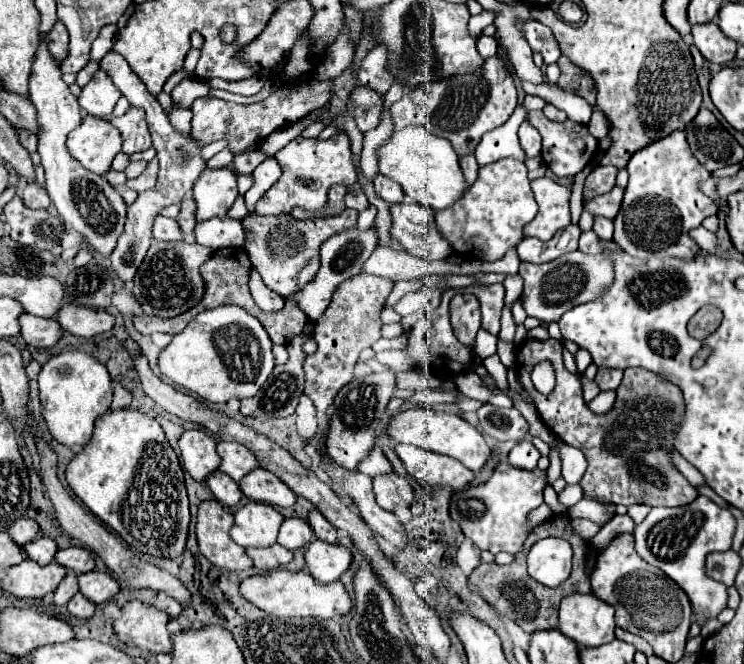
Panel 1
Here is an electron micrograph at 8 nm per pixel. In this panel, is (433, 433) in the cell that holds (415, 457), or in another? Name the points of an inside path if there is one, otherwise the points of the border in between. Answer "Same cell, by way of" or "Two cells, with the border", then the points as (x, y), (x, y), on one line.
Two cells, with the border (395, 443), (413, 445), (427, 452), (450, 456), (476, 473)

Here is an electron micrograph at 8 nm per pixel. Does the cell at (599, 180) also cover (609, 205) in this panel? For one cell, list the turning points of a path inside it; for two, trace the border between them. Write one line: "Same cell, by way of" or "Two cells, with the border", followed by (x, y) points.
Two cells, with the border (585, 202), (592, 200), (597, 196), (608, 194), (616, 185)

